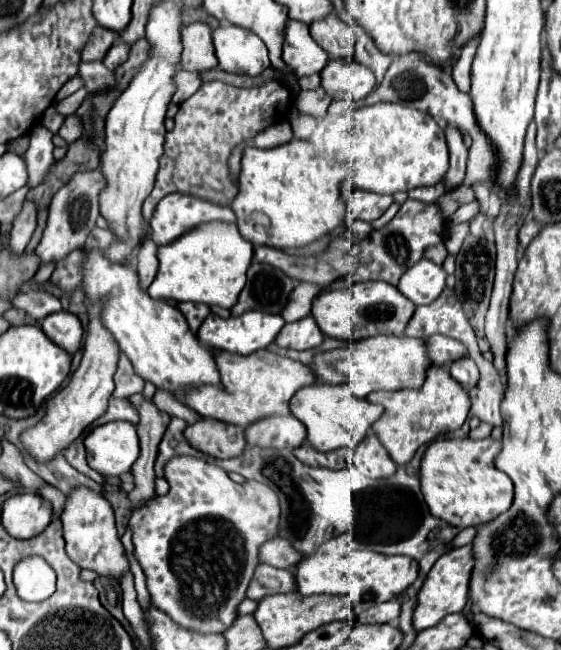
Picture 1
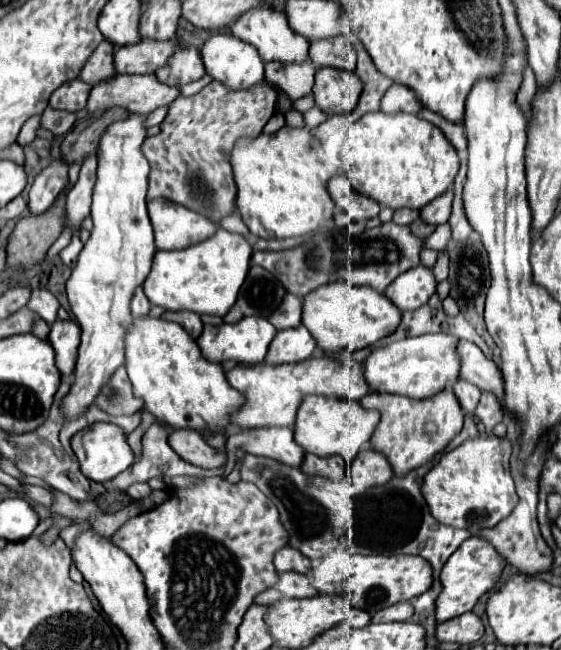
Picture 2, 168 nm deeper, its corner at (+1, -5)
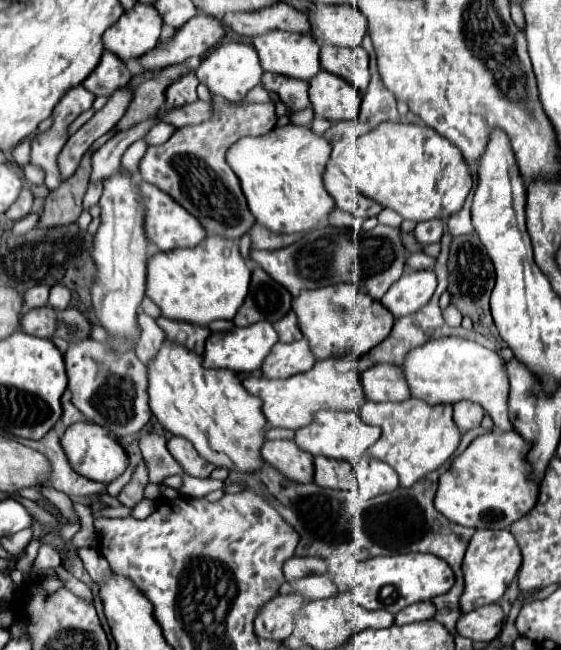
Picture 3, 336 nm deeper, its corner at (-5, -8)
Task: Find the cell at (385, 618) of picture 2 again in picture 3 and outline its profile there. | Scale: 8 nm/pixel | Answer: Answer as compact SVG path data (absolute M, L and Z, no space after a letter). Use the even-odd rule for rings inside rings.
M417 602L413 606L407 606L395 616L395 624L411 624L421 620L431 620L435 616L435 604L433 602Z

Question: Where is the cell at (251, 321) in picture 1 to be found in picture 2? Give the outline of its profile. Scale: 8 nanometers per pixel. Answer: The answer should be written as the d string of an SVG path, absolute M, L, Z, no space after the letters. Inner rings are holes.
M243 317L241 321L237 321L233 325L229 325L229 323L205 325L197 343L207 361L215 361L215 363L235 361L235 363L253 365L253 363L261 363L265 359L275 333L277 333L277 329L265 317Z

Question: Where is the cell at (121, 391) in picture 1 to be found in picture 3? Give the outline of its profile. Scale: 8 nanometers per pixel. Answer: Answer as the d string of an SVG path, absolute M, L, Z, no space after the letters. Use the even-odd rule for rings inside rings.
M83 340L69 346L63 358L69 376L71 402L89 422L103 426L117 438L137 434L149 422L147 368L135 352L119 354L101 342Z

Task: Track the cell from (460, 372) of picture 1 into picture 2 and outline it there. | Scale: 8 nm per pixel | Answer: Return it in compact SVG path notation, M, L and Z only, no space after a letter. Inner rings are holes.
M459 379L459 381L453 385L453 393L457 395L463 411L465 411L465 413L473 413L475 403L477 403L479 397L481 397L479 387L475 387L473 383L467 383L465 379Z

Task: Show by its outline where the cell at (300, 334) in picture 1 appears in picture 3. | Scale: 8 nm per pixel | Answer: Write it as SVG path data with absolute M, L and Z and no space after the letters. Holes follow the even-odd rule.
M307 340L281 344L277 342L265 362L261 364L261 374L265 378L289 378L307 372L315 364L315 356L309 350Z

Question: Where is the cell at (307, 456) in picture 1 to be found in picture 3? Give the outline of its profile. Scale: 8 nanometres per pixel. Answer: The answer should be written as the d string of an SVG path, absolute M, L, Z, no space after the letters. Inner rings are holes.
M325 456L315 458L315 482L323 488L333 488L333 490L357 488L357 480L351 464L345 460L333 460Z

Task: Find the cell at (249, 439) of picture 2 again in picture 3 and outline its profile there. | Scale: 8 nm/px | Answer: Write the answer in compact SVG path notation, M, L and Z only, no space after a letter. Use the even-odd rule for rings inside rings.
M271 440L261 450L263 460L293 482L313 482L313 456L297 448L293 440Z

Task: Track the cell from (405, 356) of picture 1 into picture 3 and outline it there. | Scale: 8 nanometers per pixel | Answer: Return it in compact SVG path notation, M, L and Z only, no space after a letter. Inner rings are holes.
M449 336L411 350L401 368L415 398L421 398L433 406L455 404L461 400L479 402L479 406L483 406L483 410L493 418L497 428L501 430L513 428L507 408L509 400L509 376L505 372L507 360L497 350Z

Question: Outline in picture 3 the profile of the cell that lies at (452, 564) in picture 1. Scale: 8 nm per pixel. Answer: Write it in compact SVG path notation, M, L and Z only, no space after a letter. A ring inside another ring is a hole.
M477 530L469 542L465 560L463 560L463 574L465 574L465 592L461 596L461 610L471 612L479 606L497 602L511 580L515 578L521 566L521 550L515 536L509 530Z

